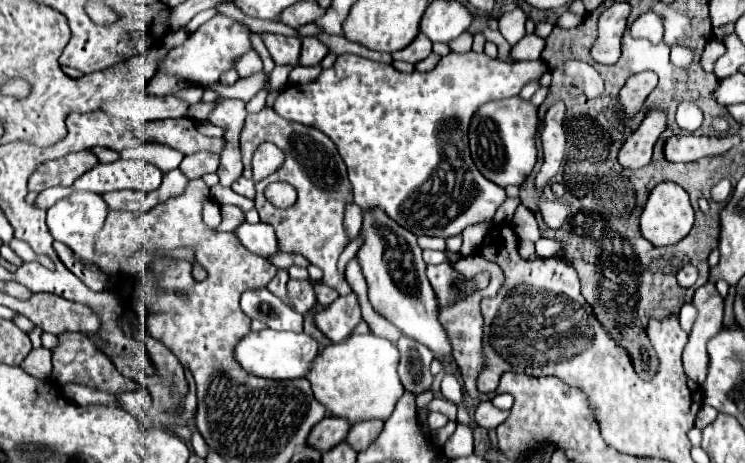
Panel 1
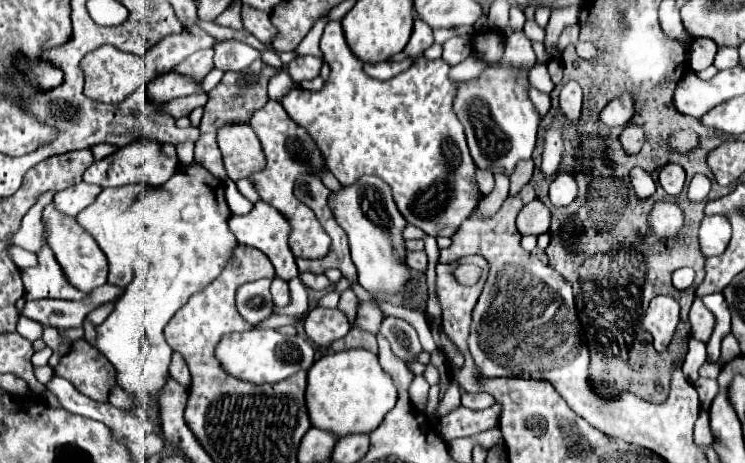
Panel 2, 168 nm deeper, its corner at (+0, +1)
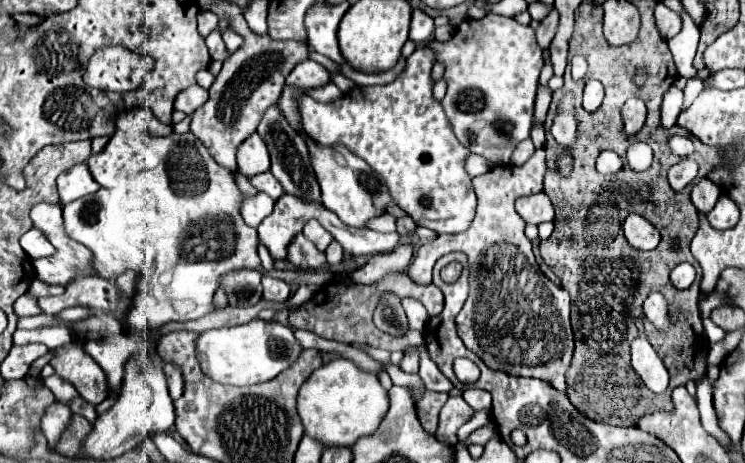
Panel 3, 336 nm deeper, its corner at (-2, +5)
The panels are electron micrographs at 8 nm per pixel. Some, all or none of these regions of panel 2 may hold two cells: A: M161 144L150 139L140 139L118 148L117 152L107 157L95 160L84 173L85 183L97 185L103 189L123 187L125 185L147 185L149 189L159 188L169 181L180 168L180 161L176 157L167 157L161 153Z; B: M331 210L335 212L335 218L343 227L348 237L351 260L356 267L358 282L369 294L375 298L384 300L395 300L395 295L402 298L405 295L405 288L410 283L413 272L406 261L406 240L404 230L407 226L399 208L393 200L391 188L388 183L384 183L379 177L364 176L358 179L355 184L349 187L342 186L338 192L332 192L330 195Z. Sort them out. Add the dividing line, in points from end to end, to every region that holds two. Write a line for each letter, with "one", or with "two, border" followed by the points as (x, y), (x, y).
A: one
B: one

